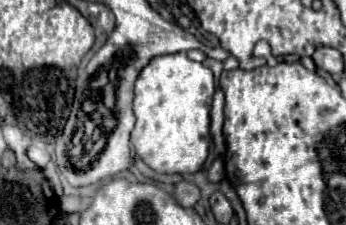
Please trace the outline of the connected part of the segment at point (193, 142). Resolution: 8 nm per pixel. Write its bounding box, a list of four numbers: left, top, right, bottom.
[132,52,214,174]

